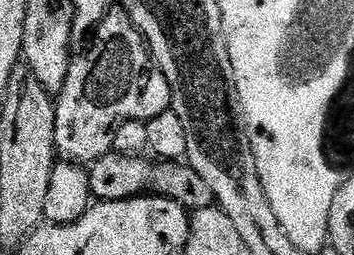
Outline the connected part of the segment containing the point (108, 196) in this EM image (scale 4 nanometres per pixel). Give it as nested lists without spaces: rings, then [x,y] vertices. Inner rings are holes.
[[[112,150],[93,162],[88,171],[89,193],[96,201],[114,202],[146,194],[158,194],[160,197],[172,198],[190,212],[216,205],[214,192],[207,187],[203,178],[185,162],[129,157]]]

